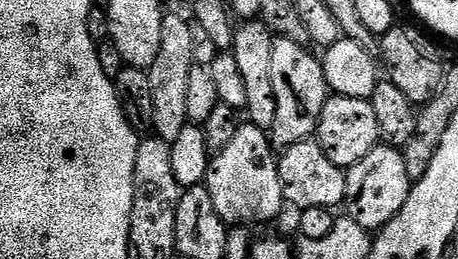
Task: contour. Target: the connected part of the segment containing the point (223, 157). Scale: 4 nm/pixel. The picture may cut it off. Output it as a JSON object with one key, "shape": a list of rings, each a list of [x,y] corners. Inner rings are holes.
{"shape":[[[249,122],[241,123],[234,139],[209,161],[204,185],[210,192],[218,216],[229,226],[251,226],[274,220],[286,206],[271,139],[267,131]]]}

